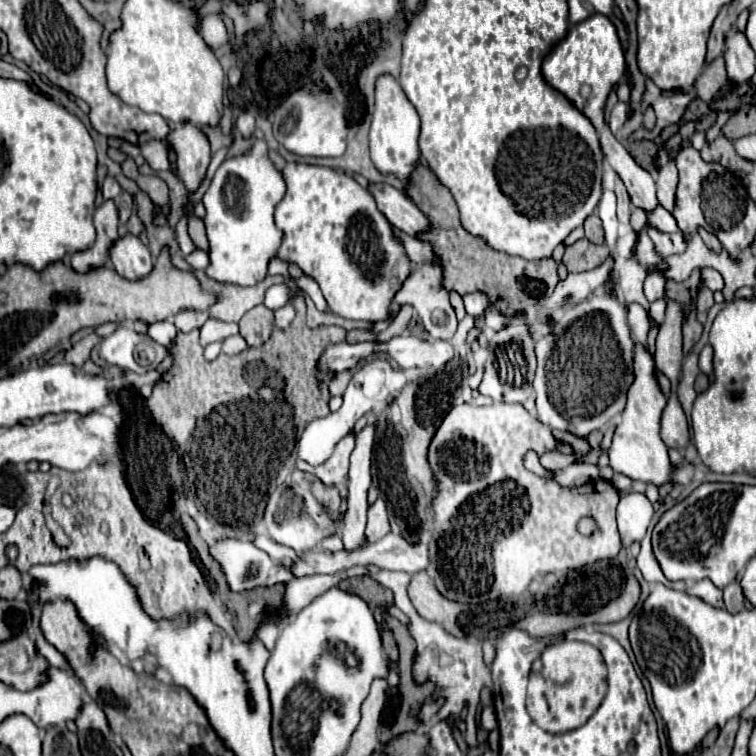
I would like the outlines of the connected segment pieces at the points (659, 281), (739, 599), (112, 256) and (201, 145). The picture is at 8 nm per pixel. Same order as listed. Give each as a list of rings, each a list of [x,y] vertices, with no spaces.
[[[654,269],[654,273],[650,273],[646,277],[646,283],[644,283],[644,295],[650,303],[658,301],[664,297],[664,285],[666,285],[666,279],[660,275],[658,269]]]
[[[734,581],[726,585],[726,587],[722,589],[722,593],[724,593],[724,605],[726,605],[726,611],[738,613],[738,611],[744,609],[744,601],[746,601],[746,599],[739,582]]]
[[[130,233],[112,243],[112,247],[108,249],[108,261],[124,279],[140,279],[152,269],[148,247]]]
[[[192,123],[172,129],[166,137],[168,145],[176,151],[176,171],[188,191],[196,191],[206,167],[210,163],[210,143],[204,131]]]

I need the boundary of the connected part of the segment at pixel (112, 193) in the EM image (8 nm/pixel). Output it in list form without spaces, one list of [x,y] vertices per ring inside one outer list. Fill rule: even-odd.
[[[106,177],[104,183],[102,183],[102,193],[104,193],[104,199],[114,199],[118,193],[120,193],[120,185],[114,177]]]

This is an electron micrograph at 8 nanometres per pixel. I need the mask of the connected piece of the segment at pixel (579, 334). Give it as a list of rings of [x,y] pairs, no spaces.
[[[592,293],[580,305],[562,313],[562,317],[552,325],[552,335],[536,343],[538,367],[532,385],[540,393],[536,399],[538,419],[552,429],[560,429],[560,415],[564,411],[564,425],[572,435],[586,437],[588,433],[602,429],[626,405],[626,389],[632,383],[632,349],[634,343],[626,325],[626,309],[616,295]]]

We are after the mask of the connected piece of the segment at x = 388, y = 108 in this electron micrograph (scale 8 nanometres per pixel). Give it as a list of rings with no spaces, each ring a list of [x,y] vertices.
[[[382,73],[376,79],[374,97],[376,97],[376,107],[374,107],[372,127],[370,127],[370,157],[372,157],[374,165],[378,167],[378,171],[394,173],[402,181],[406,181],[410,171],[414,169],[414,163],[420,161],[418,113],[414,111],[414,105],[406,99],[400,83],[390,73]]]

